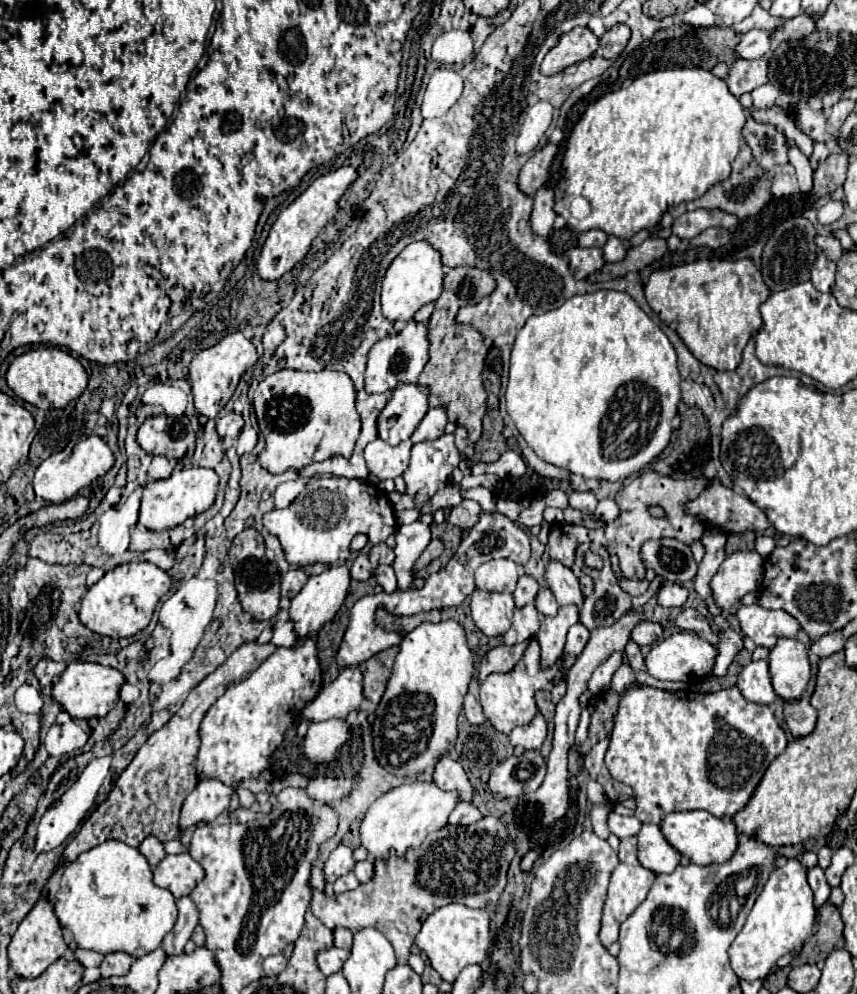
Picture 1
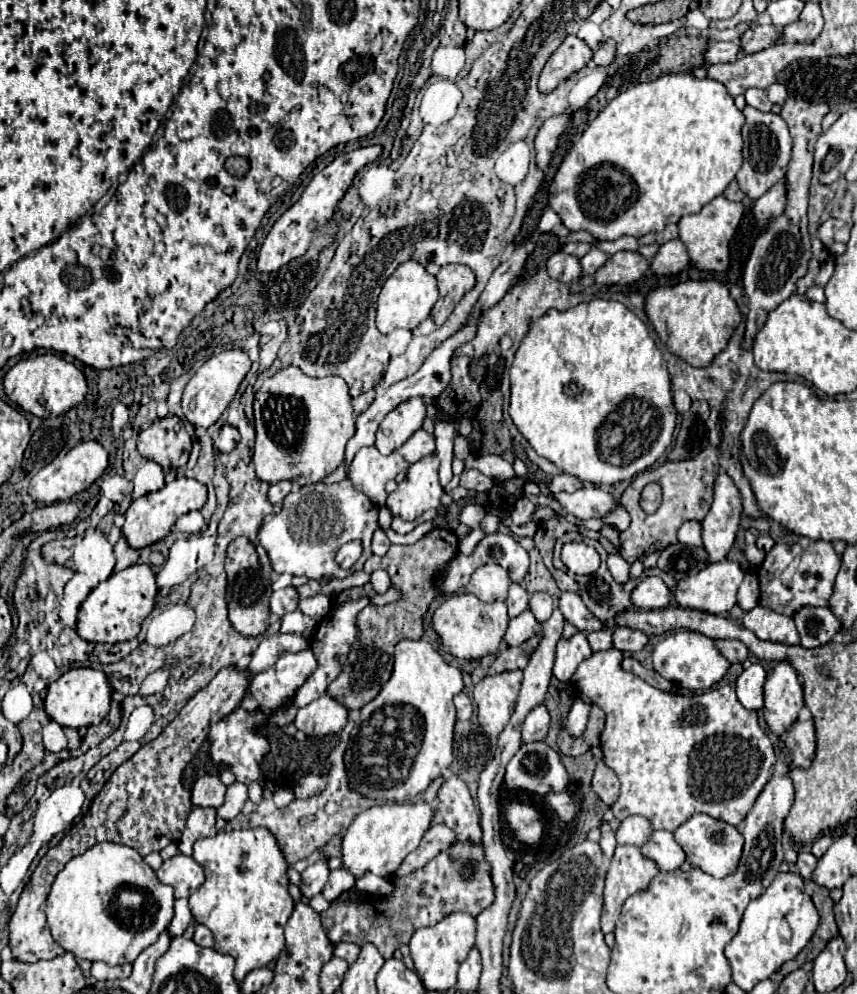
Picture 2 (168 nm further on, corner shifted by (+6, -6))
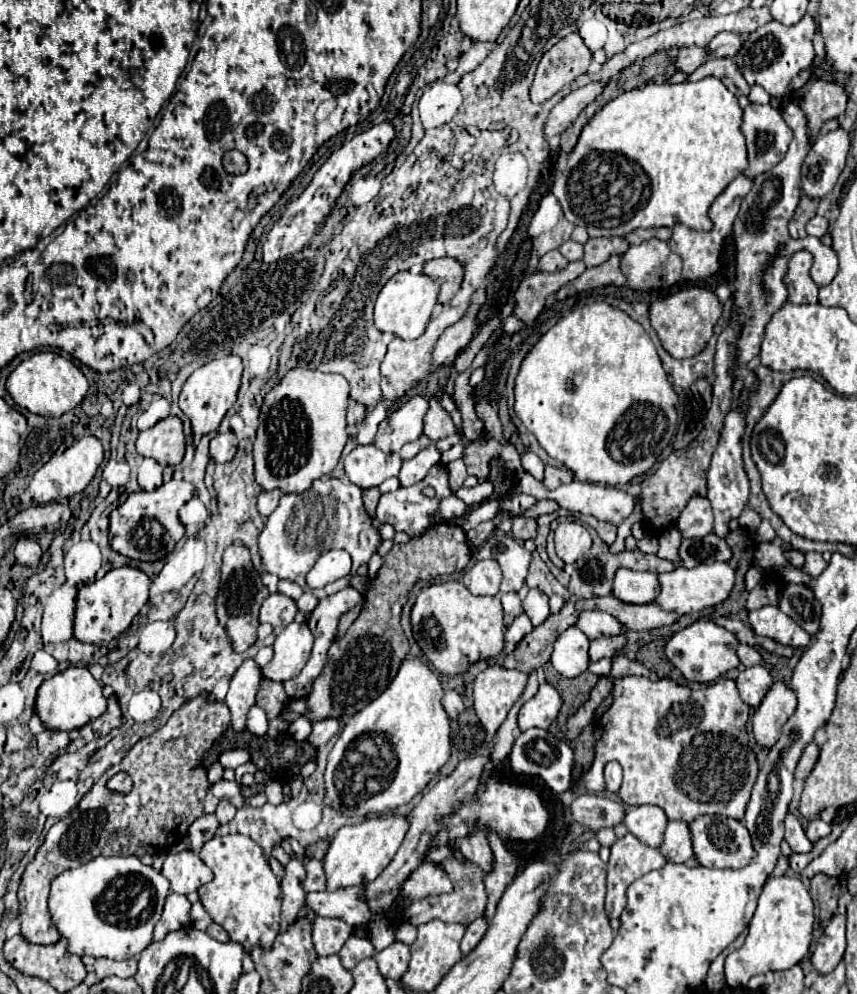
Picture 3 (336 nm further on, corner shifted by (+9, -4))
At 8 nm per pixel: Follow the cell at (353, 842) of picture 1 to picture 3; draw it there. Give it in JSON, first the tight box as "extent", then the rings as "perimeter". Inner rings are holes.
{"extent":[305,839,329,861],"perimeter":[[[323,839],[323,841],[317,841],[317,843],[309,845],[305,851],[307,851],[309,859],[319,859],[321,861],[327,855],[327,847],[329,847],[329,841]]]}

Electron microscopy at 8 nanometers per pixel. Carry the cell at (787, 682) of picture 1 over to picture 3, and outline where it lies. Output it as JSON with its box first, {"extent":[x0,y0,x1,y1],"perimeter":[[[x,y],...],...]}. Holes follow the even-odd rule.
{"extent":[753,679,797,747],"perimeter":[[[777,679],[753,715],[753,735],[761,747],[771,747],[777,741],[783,725],[795,713],[795,707],[797,697],[793,689]]]}

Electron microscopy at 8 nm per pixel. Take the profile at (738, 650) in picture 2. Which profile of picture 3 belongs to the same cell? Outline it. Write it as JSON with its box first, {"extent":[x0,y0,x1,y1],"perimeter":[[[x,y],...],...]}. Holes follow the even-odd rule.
{"extent":[737,645,761,667],"perimeter":[[[739,645],[737,647],[737,657],[745,667],[753,667],[753,665],[761,663],[761,653],[755,647],[749,647],[749,645]]]}

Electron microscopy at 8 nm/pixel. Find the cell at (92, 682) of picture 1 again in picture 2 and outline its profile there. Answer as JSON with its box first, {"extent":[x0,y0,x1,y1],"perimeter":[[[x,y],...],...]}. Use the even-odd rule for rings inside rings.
{"extent":[44,667,110,729],"perimeter":[[[90,667],[70,669],[48,685],[44,709],[46,709],[48,717],[62,727],[80,729],[80,727],[98,725],[110,711],[110,683],[108,683],[108,677],[102,671],[96,671],[96,669],[90,669]]]}

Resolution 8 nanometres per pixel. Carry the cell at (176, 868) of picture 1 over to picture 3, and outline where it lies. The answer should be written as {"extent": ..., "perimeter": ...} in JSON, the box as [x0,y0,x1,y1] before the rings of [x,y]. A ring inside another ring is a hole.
{"extent":[161,849,213,895],"perimeter":[[[185,849],[181,853],[169,853],[161,873],[169,879],[171,891],[179,895],[187,895],[197,891],[201,885],[213,879],[211,869],[199,859],[197,853]]]}

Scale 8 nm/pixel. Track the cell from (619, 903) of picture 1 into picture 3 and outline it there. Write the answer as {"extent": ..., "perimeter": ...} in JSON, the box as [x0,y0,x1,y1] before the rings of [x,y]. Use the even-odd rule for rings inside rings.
{"extent":[605,833,667,919],"perimeter":[[[631,833],[617,839],[611,847],[611,857],[607,865],[607,897],[605,913],[609,919],[617,919],[625,907],[627,887],[645,873],[661,869],[667,861],[661,857],[659,849],[651,849],[637,841]]]}

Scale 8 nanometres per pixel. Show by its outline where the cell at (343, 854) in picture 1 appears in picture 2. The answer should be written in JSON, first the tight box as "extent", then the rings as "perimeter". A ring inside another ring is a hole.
{"extent":[298,859,330,899],"perimeter":[[[324,859],[316,861],[308,869],[304,869],[300,873],[300,885],[298,885],[302,895],[308,897],[308,899],[318,895],[322,891],[322,887],[326,885],[326,881],[328,881],[328,873],[330,873],[330,869],[328,869]]]}

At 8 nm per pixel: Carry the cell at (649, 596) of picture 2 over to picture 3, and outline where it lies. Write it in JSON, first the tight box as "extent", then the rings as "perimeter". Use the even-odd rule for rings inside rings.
{"extent":[613,569,661,603],"perimeter":[[[619,569],[613,581],[613,595],[625,603],[653,603],[661,591],[659,579],[651,571]]]}

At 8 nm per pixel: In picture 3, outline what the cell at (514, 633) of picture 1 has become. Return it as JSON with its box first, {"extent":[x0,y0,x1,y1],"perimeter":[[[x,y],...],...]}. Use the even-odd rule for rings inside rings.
{"extent":[505,613,533,645],"perimeter":[[[521,613],[521,615],[517,615],[515,621],[507,627],[507,631],[505,631],[505,641],[517,645],[517,643],[519,643],[527,633],[531,633],[531,631],[533,631],[533,625],[531,625],[529,617],[527,617],[525,613]]]}

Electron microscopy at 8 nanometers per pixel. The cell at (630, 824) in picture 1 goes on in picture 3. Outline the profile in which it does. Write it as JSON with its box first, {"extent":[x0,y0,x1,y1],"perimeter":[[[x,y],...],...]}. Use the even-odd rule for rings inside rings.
{"extent":[623,805,667,847],"perimeter":[[[639,805],[627,809],[623,823],[629,829],[629,833],[633,833],[641,843],[649,847],[659,847],[667,825],[667,817],[655,805]]]}

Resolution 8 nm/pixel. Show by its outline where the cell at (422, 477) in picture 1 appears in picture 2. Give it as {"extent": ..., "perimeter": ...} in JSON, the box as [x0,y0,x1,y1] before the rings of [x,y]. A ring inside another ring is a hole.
{"extent":[386,453,444,521],"perimeter":[[[436,453],[410,465],[406,479],[398,483],[398,489],[386,499],[386,507],[390,509],[392,517],[414,521],[424,511],[440,507],[444,491],[438,481],[438,467],[440,459]]]}

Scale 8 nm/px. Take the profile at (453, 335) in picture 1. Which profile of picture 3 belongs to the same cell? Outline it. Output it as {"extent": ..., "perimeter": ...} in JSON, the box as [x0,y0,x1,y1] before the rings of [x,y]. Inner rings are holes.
{"extent":[423,257,465,305],"perimeter":[[[449,257],[427,261],[423,267],[423,273],[439,283],[439,287],[441,287],[439,303],[443,303],[443,305],[455,297],[455,293],[459,291],[461,283],[463,283],[463,275],[465,275],[463,265]]]}

